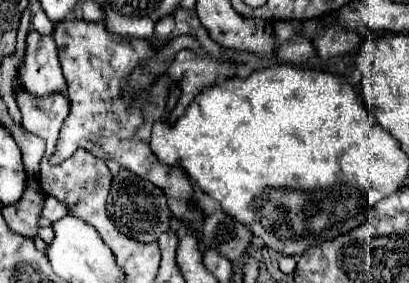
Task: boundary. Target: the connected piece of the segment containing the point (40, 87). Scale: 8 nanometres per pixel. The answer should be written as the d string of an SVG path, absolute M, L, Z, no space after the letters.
M30 31L26 37L26 51L16 75L18 87L36 95L48 97L52 93L62 93L68 89L60 63L58 51L52 37L40 35L38 31Z

